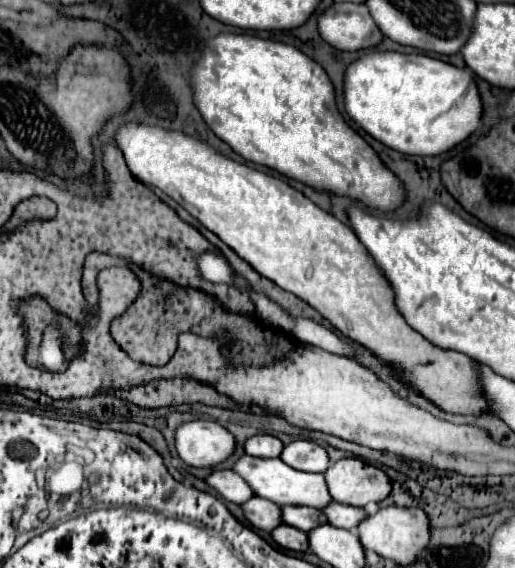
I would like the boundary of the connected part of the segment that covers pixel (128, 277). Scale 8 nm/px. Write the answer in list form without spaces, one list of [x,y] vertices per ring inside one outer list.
[[[109,267],[103,269],[97,277],[99,303],[107,307],[107,317],[115,319],[135,301],[139,295],[139,279],[127,267]]]

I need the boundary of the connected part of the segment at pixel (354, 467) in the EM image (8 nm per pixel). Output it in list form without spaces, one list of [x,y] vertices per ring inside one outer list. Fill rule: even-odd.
[[[341,459],[325,471],[329,493],[335,501],[365,507],[367,503],[381,503],[391,493],[389,475],[363,461],[363,459]]]

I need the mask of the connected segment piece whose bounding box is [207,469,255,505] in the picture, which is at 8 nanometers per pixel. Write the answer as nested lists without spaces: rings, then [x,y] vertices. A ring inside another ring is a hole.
[[[231,469],[213,471],[207,477],[207,483],[211,487],[215,487],[227,501],[237,503],[237,505],[247,503],[247,499],[251,499],[255,495],[251,491],[251,487],[247,487],[247,481],[243,481],[243,477],[235,475],[235,471],[231,471]]]

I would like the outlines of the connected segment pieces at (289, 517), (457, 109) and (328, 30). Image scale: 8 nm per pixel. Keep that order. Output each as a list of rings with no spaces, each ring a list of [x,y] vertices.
[[[281,507],[283,509],[283,523],[297,527],[301,531],[311,531],[323,523],[327,523],[327,515],[313,507]]]
[[[369,51],[345,71],[345,111],[357,121],[371,137],[383,145],[407,155],[441,155],[469,139],[483,119],[483,101],[477,81],[467,69],[459,69],[441,59],[427,55],[403,55]]]
[[[335,3],[319,17],[321,37],[339,51],[359,51],[377,47],[383,33],[371,19],[367,5]]]

